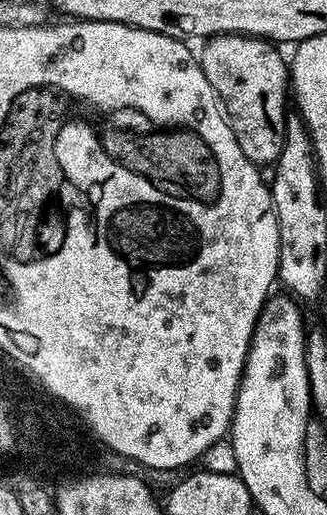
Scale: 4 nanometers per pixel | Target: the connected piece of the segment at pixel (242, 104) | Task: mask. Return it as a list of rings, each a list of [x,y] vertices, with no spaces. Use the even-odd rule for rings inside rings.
[[[217,34],[202,43],[201,65],[205,72],[205,80],[215,90],[222,109],[227,116],[228,124],[233,128],[233,136],[237,136],[237,144],[241,144],[241,152],[249,161],[260,168],[274,167],[278,162],[285,144],[285,128],[289,113],[289,62],[279,55],[280,47],[265,38],[252,38],[249,34]]]

